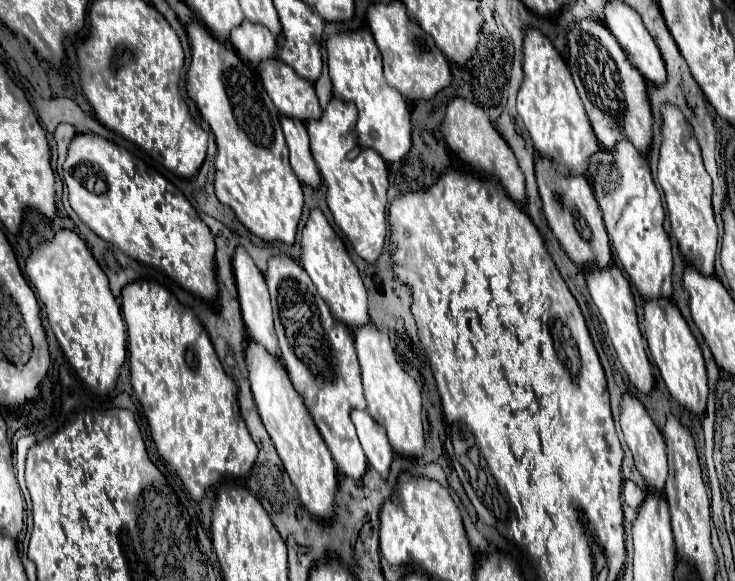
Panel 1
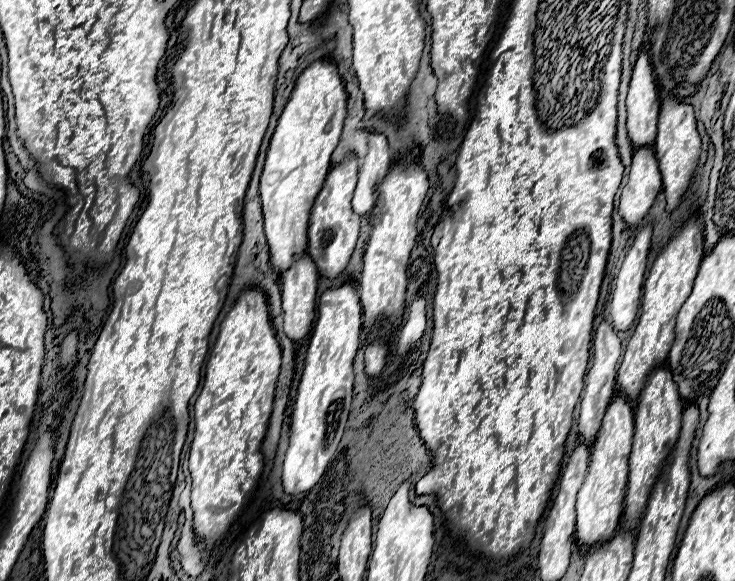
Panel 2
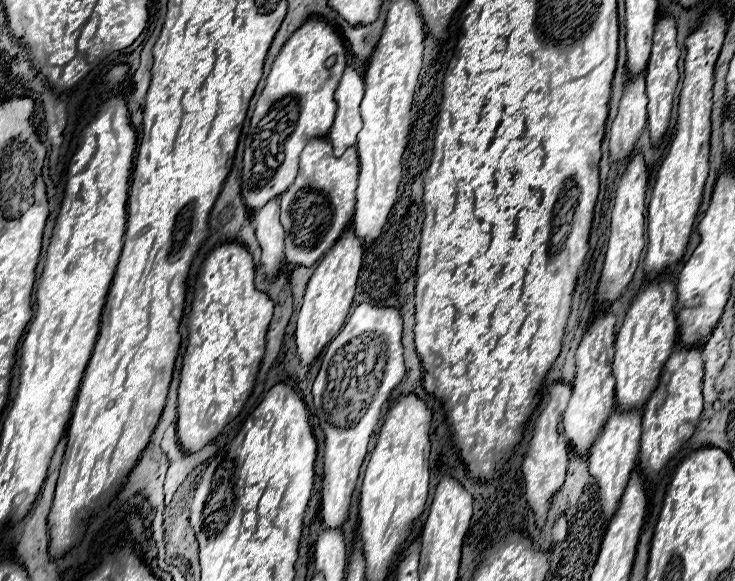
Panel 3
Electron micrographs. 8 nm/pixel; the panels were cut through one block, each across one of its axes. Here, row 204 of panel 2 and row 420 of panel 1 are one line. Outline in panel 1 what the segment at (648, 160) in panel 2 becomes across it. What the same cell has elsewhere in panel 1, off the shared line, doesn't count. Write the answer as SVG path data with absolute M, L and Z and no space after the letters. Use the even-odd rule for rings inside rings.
M624 394L624 398L622 398L620 428L622 428L624 440L626 440L632 456L634 456L634 464L636 464L638 472L642 474L648 490L652 490L652 492L664 492L664 482L666 482L666 476L668 476L664 438L662 438L660 430L654 426L654 422L648 416L648 412L644 410L642 402L638 398L634 398L632 394Z

